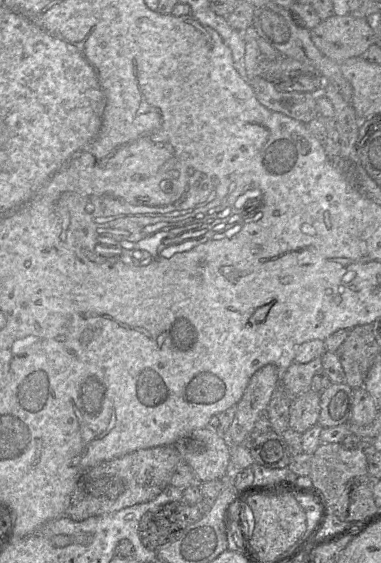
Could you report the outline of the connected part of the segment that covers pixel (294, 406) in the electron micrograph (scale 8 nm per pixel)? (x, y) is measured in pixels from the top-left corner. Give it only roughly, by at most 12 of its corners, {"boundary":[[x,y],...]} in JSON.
{"boundary":[[320,393],[292,399],[289,428],[303,434],[318,424]]}

